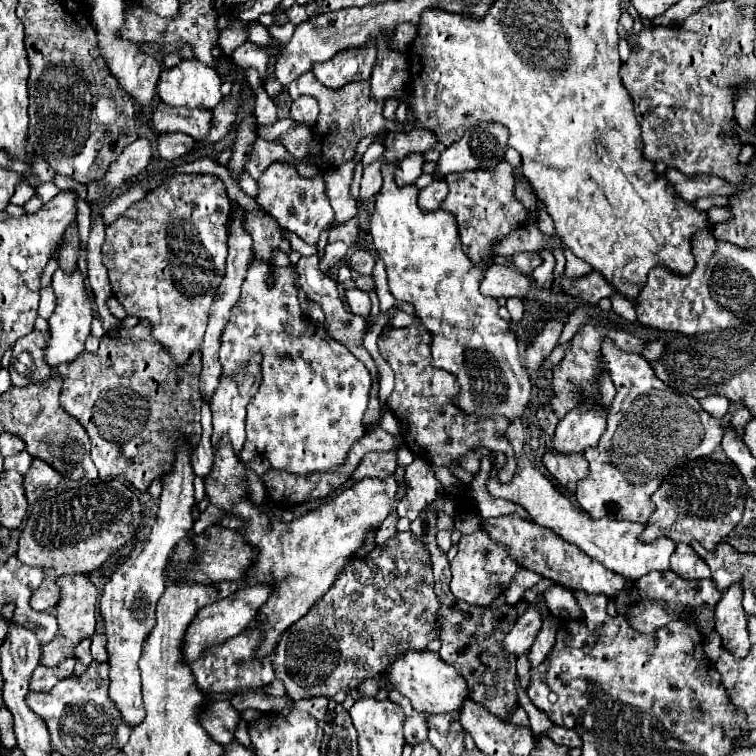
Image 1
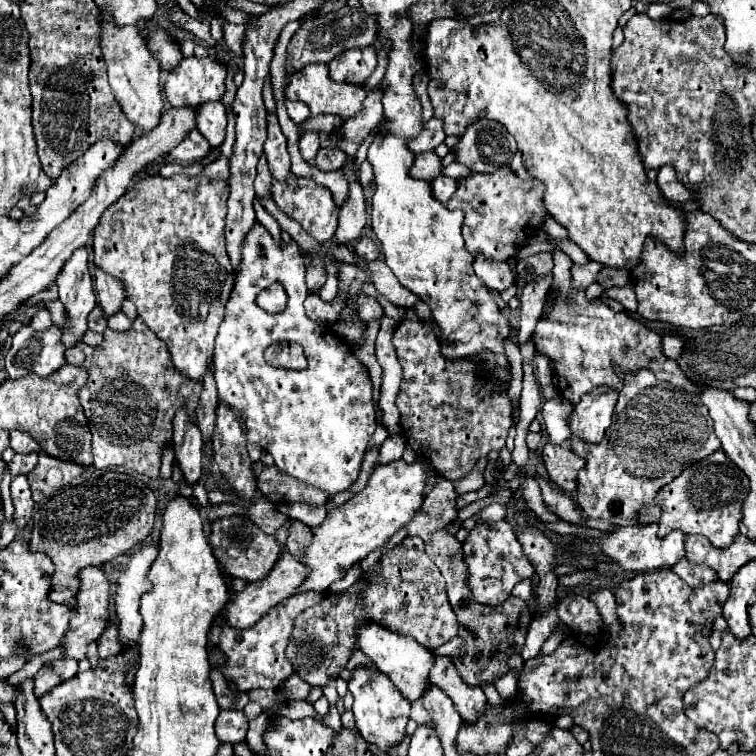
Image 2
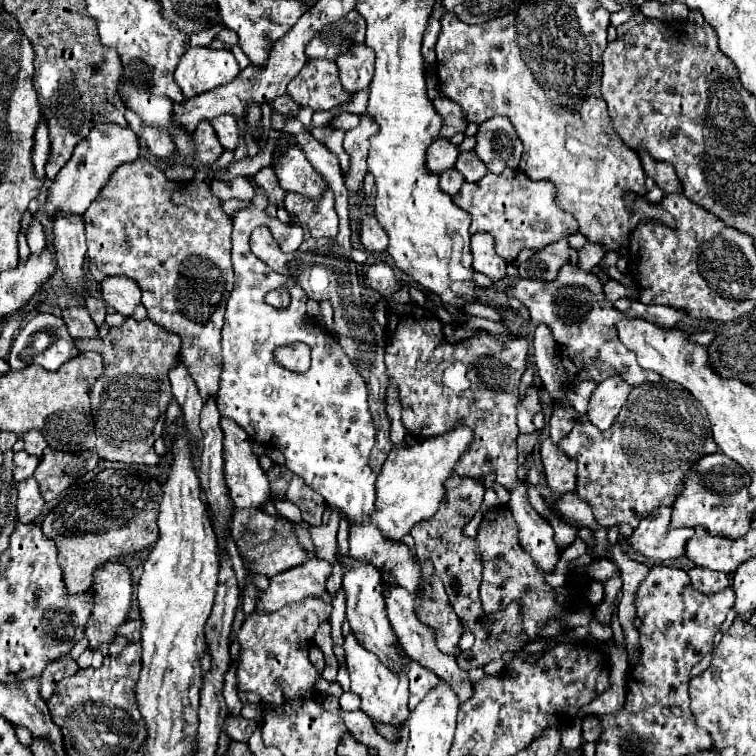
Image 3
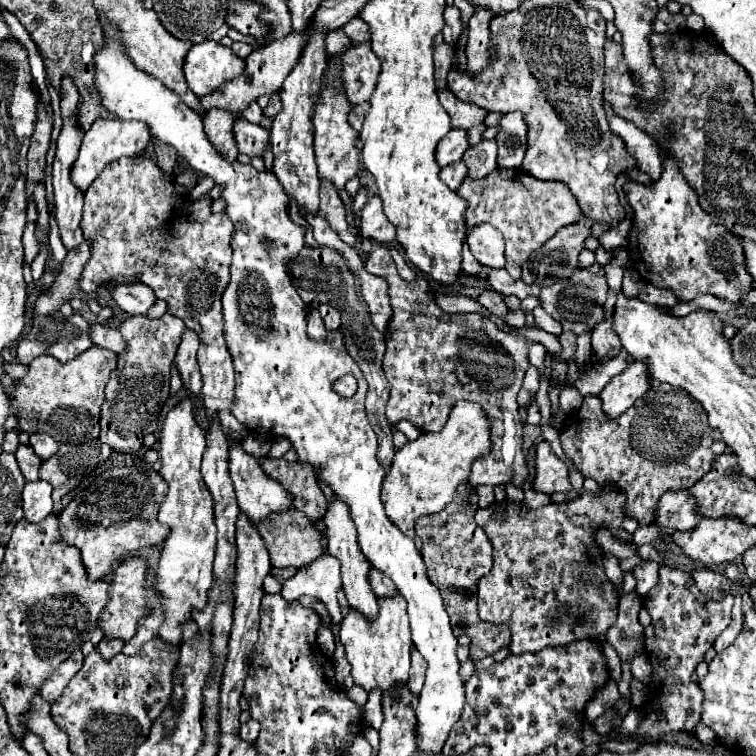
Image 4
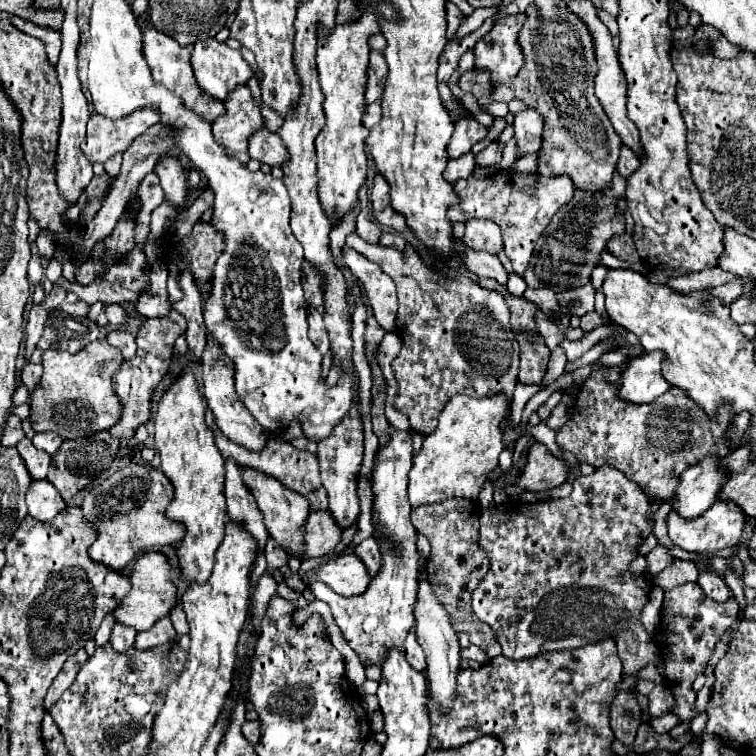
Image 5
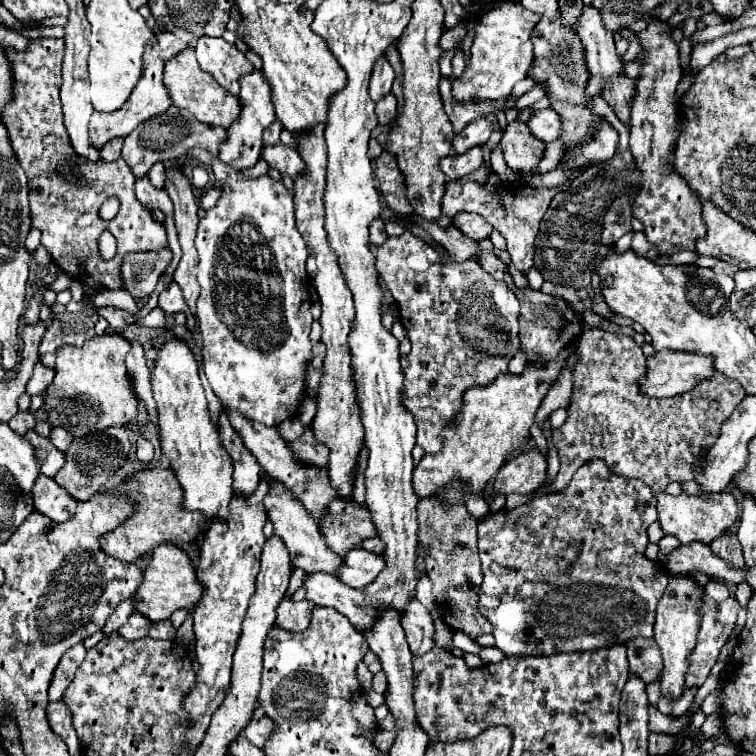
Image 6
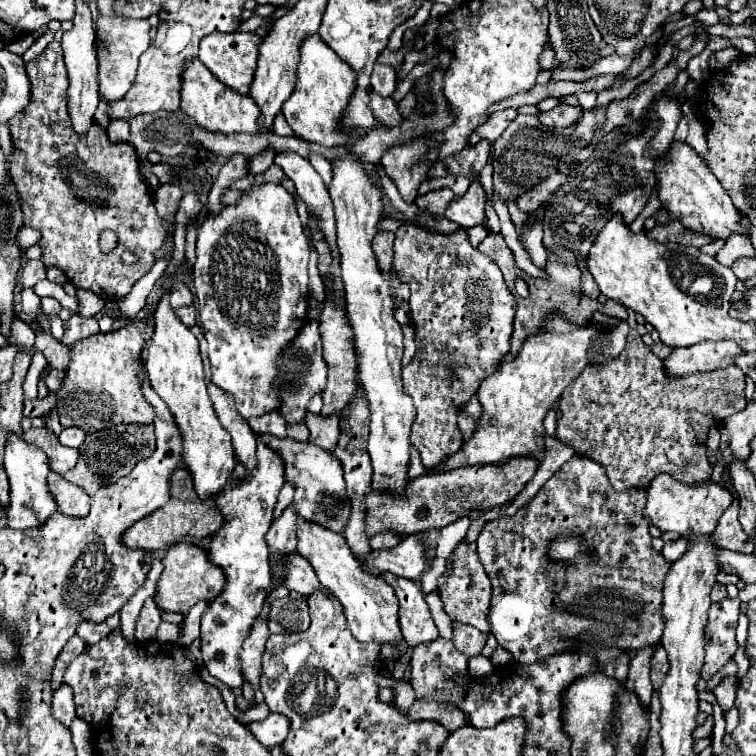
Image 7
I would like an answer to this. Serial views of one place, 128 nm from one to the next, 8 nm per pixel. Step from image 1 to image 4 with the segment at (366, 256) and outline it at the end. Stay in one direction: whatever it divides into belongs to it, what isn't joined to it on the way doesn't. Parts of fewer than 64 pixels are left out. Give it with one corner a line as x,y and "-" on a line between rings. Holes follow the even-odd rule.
378,194
370,198
360,212
360,234
384,244
392,244
396,240
396,226
386,220

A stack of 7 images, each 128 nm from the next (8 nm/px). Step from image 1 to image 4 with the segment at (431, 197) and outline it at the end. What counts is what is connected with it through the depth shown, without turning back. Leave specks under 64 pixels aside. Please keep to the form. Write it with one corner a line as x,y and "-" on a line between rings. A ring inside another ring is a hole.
458,160
458,162
454,162
454,164
444,166
442,172
440,172
440,178
442,178
442,182
444,182
450,190
456,190
456,188
462,184
462,180
466,178
466,174
468,174
466,164
464,164
462,160

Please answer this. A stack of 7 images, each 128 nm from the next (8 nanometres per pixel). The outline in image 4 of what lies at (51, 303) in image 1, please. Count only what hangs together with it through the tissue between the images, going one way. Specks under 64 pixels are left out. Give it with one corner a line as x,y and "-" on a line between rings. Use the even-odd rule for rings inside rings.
92,324
92,342
112,352
122,352
126,348
122,334
116,328
108,328
106,324

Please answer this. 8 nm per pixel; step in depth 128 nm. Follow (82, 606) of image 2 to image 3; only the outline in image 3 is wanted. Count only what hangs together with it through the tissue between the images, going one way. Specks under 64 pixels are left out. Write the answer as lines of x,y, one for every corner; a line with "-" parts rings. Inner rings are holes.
108,562
104,568
96,570
94,576
94,596
96,596
96,608
92,610
92,616
88,620
86,638
90,640
90,648
98,648
100,644
110,644
116,638
118,626
122,626
128,620
130,608
132,608
132,578
130,568
122,562

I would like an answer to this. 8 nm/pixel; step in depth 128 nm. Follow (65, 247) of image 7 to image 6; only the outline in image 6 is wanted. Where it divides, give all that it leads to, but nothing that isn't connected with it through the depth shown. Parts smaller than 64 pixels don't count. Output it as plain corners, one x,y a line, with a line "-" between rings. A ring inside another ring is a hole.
38,38
32,40
26,52
6,48
12,58
12,74
16,76
16,100
4,110
2,122
8,130
8,138
16,160
28,176
28,202
32,226
42,232
42,246
64,274
92,290
124,290
124,278
120,272
122,258
130,252
150,252
164,248
166,228
156,222
152,212
142,206
134,194
134,174
118,158
104,162
102,158
92,162
72,148
70,136
62,122
60,87
64,40
62,38
-
106,198
118,198
120,210
116,218
102,220
98,210
-
102,230
110,230
118,240
118,252
114,260
102,260
98,254
98,236

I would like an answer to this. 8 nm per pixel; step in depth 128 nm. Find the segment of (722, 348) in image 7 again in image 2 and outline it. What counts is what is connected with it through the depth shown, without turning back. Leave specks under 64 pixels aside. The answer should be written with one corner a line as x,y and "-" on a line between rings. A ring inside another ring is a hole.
602,386
594,388
590,394
582,396
582,400
574,406
570,416
572,434
586,442
600,442
604,438
606,428
610,426
610,418
614,414
618,400
618,390

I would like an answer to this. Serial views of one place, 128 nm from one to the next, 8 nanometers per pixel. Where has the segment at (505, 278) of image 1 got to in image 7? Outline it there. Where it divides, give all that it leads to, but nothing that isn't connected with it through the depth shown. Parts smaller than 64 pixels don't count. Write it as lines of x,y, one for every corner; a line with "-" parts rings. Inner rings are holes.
472,180
468,192
460,198
454,198
444,216
464,228
472,228
484,224
484,208
486,208
486,192
478,180

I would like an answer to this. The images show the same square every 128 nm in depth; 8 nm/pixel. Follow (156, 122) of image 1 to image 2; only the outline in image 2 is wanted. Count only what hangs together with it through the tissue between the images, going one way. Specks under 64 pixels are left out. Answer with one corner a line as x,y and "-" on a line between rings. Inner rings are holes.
222,102
202,104
196,116
196,128
206,136
206,140
218,148
226,138
226,108

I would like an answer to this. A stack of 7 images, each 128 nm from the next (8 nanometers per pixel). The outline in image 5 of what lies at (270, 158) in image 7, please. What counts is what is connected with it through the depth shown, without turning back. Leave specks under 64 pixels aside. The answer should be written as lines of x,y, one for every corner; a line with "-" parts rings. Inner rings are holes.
262,108
262,116
264,116
264,128
268,132
278,132
280,126
284,124
284,118
276,112
272,112
270,108

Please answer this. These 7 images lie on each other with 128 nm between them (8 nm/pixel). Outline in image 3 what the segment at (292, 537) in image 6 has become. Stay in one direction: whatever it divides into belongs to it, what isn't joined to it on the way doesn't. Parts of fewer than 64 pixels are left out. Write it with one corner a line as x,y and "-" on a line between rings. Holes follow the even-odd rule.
222,418
220,426
224,430
224,472
226,472
226,484
230,490
230,498
236,508
262,508
266,502
270,502
270,482
260,468
258,456
250,448
248,434
232,420

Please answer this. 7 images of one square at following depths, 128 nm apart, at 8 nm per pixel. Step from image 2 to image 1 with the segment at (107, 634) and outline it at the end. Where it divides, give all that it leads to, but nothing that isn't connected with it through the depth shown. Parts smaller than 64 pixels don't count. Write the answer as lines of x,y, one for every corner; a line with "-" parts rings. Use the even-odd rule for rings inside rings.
94,634
92,636
92,656
96,662
106,662
108,654
106,654
106,634

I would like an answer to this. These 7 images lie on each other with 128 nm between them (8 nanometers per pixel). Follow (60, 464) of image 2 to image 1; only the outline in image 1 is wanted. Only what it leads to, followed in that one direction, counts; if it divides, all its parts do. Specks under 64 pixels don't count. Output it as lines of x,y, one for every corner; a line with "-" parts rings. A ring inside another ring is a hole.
34,458
32,468
24,476
24,488
26,488
28,502
36,502
38,498
56,490
62,480
66,480
66,478
58,470
48,466
44,460

